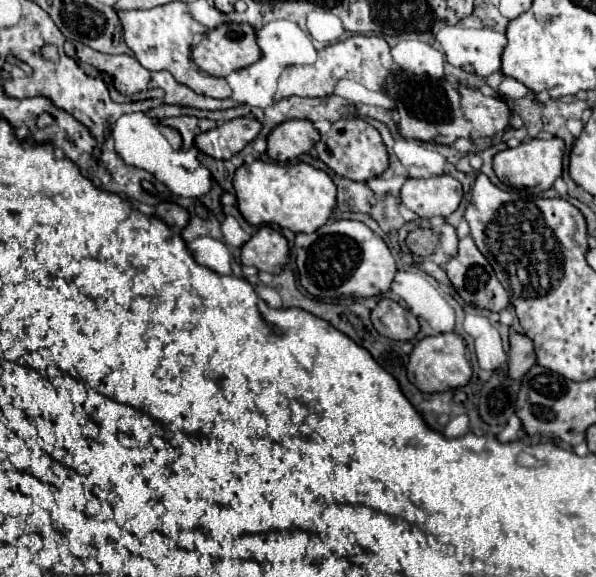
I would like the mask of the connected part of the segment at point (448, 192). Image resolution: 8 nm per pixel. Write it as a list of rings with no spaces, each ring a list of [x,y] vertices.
[[[450,174],[432,178],[408,178],[400,190],[400,202],[420,218],[446,218],[462,200],[462,184]]]

